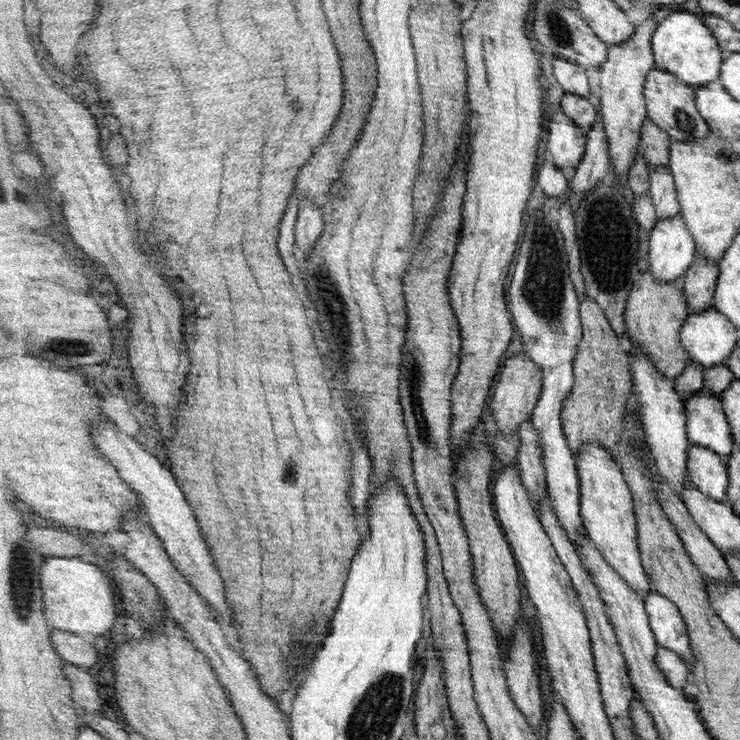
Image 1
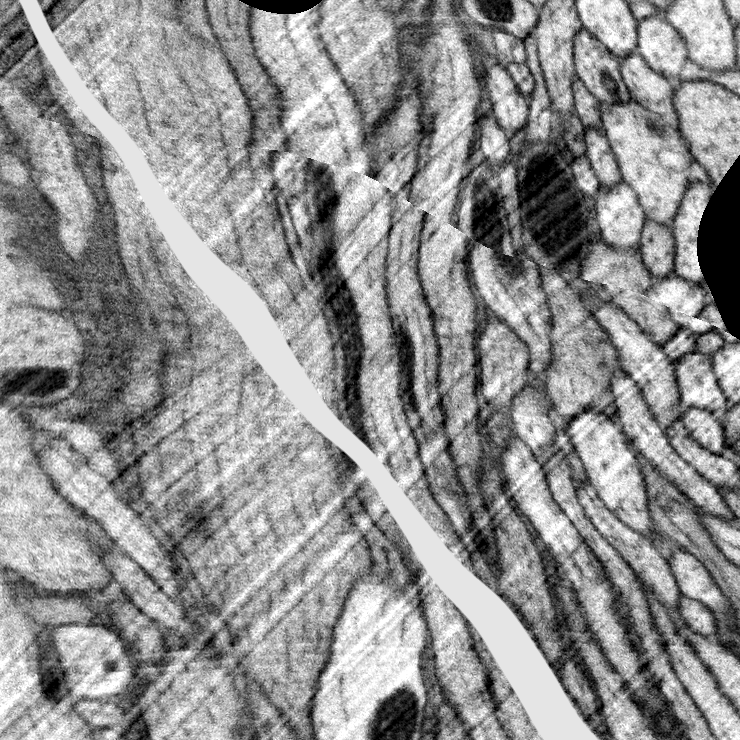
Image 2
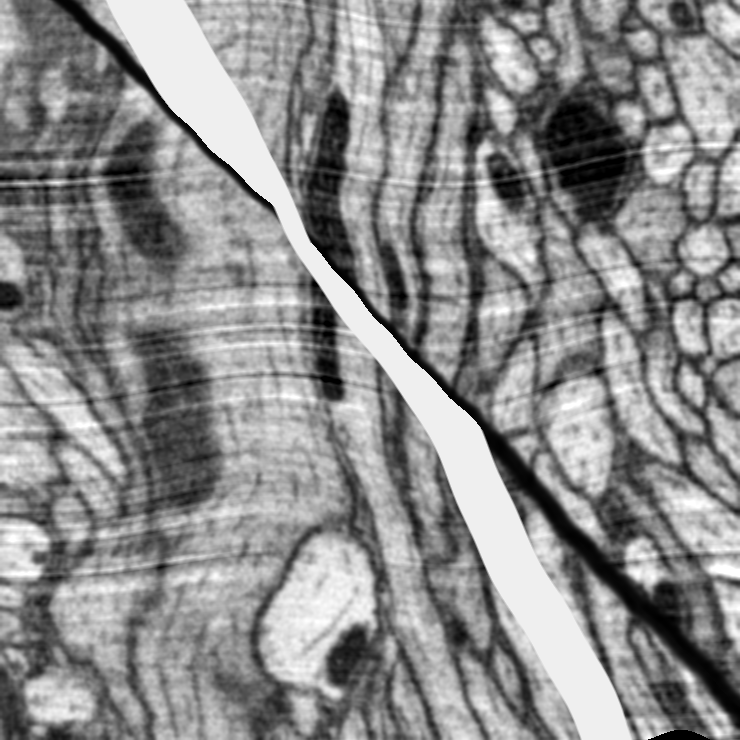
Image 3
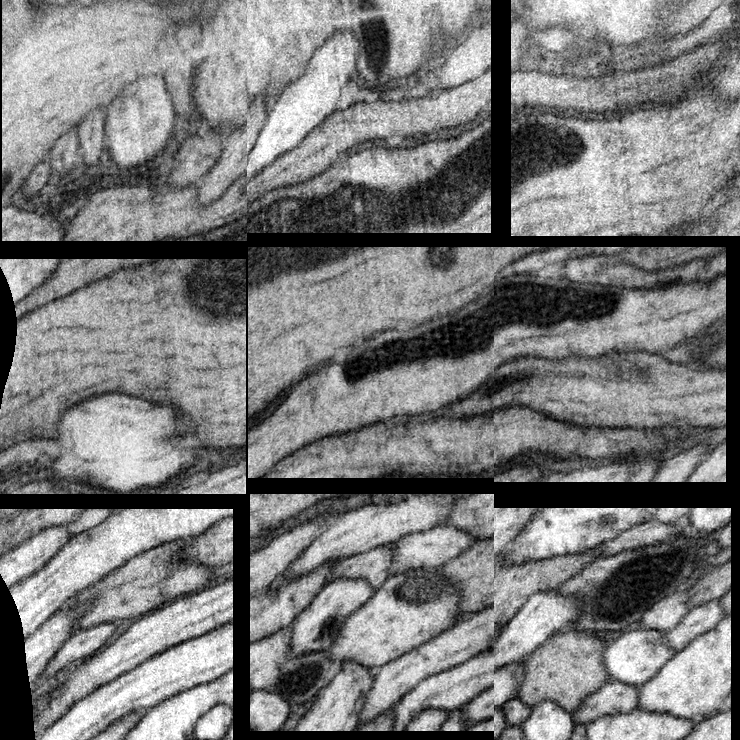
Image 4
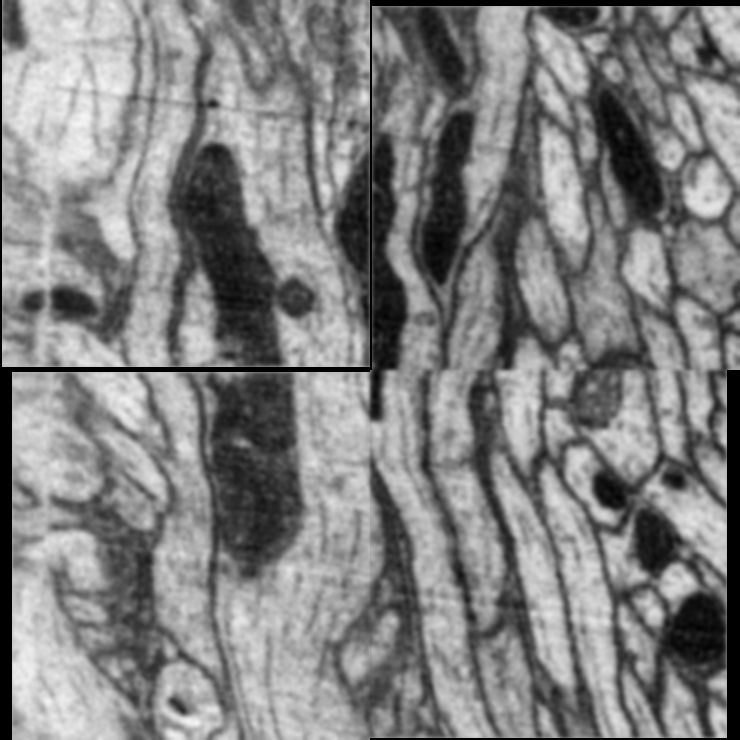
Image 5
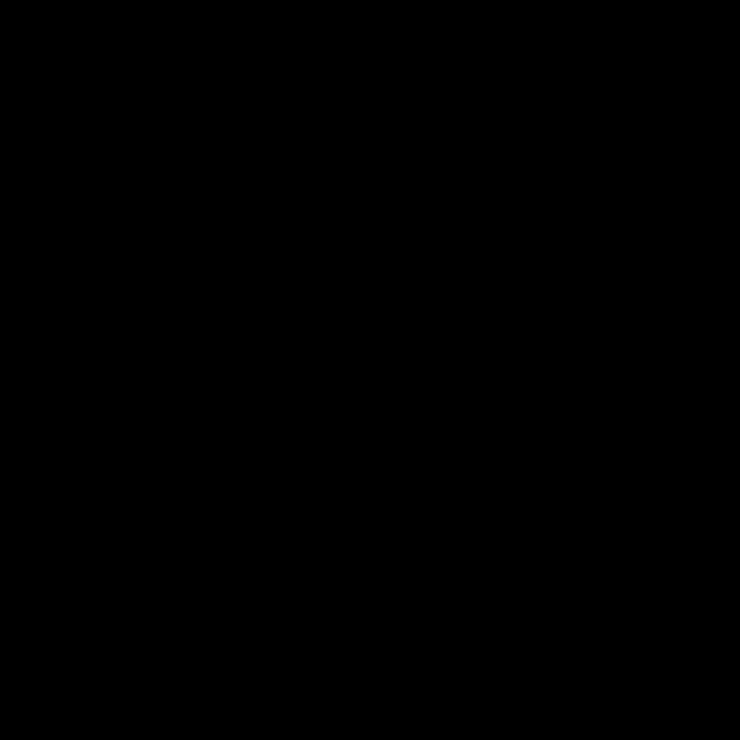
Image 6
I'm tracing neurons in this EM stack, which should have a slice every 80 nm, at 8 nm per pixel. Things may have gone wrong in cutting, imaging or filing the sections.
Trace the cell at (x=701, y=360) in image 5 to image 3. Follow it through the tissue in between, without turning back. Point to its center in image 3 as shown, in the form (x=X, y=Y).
(x=663, y=359)

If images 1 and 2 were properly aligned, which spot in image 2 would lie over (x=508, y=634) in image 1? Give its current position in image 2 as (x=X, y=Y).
(x=548, y=615)

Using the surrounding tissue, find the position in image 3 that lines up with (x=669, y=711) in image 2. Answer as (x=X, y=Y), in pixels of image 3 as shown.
(x=634, y=660)

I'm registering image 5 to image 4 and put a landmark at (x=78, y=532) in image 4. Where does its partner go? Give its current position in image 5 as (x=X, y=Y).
(x=437, y=698)

